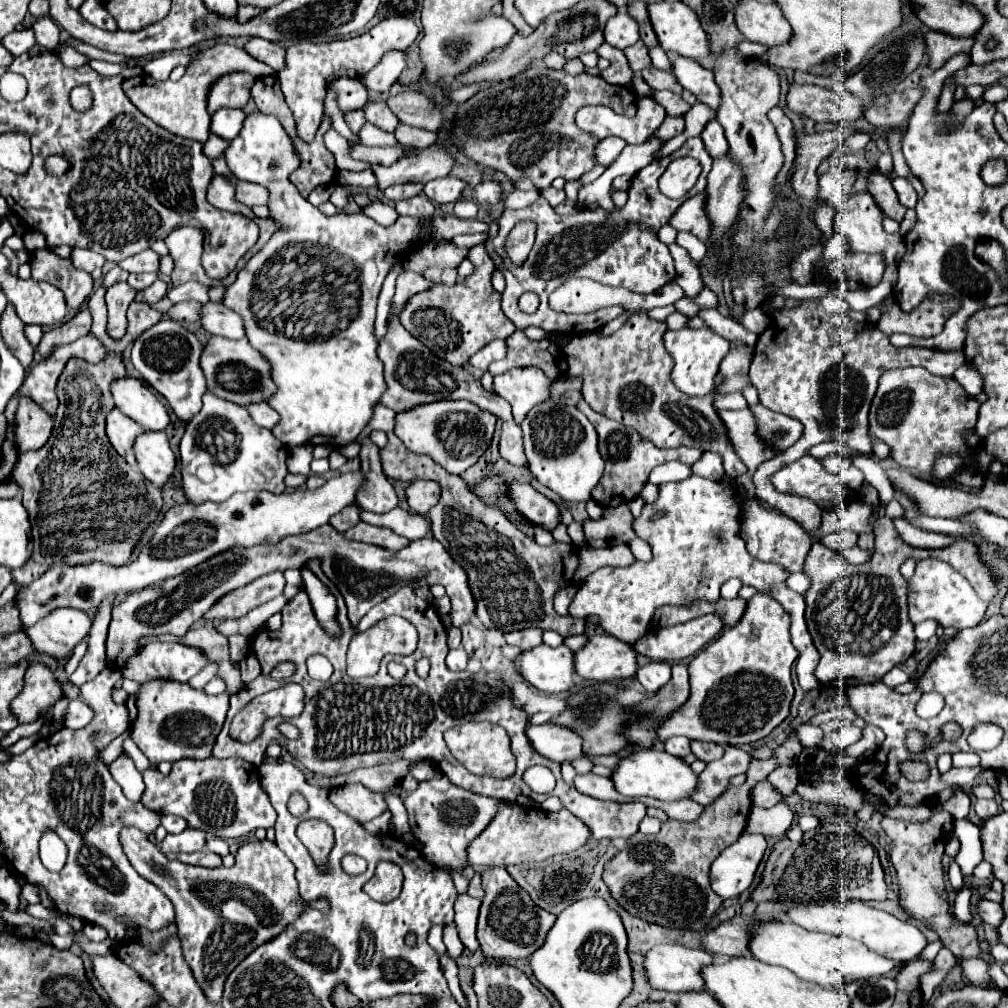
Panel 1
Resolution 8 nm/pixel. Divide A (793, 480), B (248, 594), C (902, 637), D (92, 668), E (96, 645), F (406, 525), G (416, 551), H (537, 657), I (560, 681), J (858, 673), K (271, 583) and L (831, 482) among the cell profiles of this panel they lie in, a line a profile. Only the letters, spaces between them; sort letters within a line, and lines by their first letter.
A L
B K
C J
D E
F
G
H I

